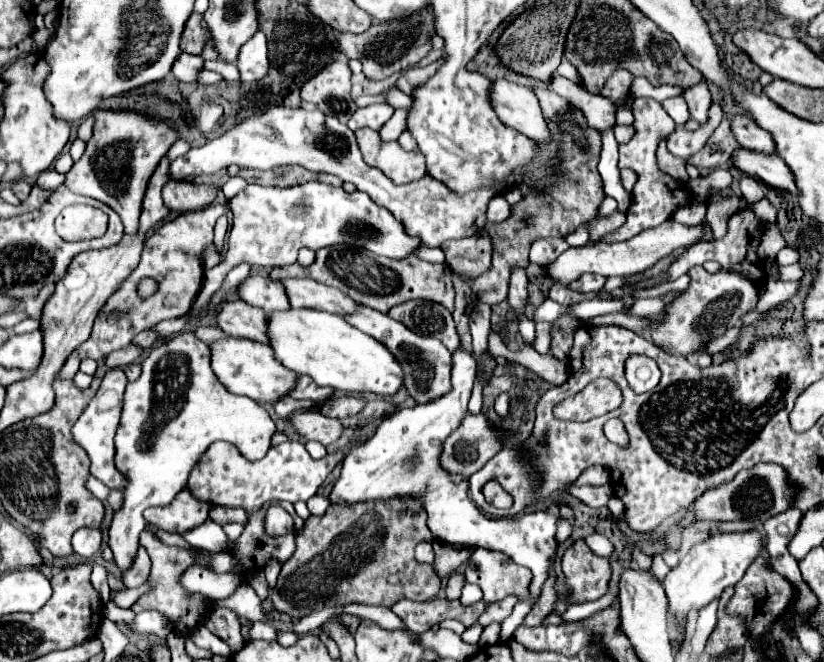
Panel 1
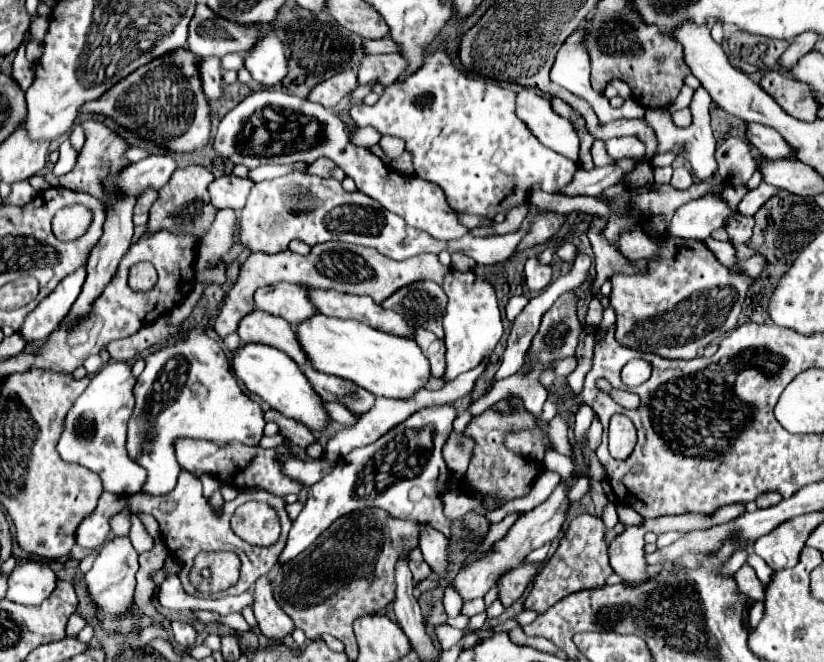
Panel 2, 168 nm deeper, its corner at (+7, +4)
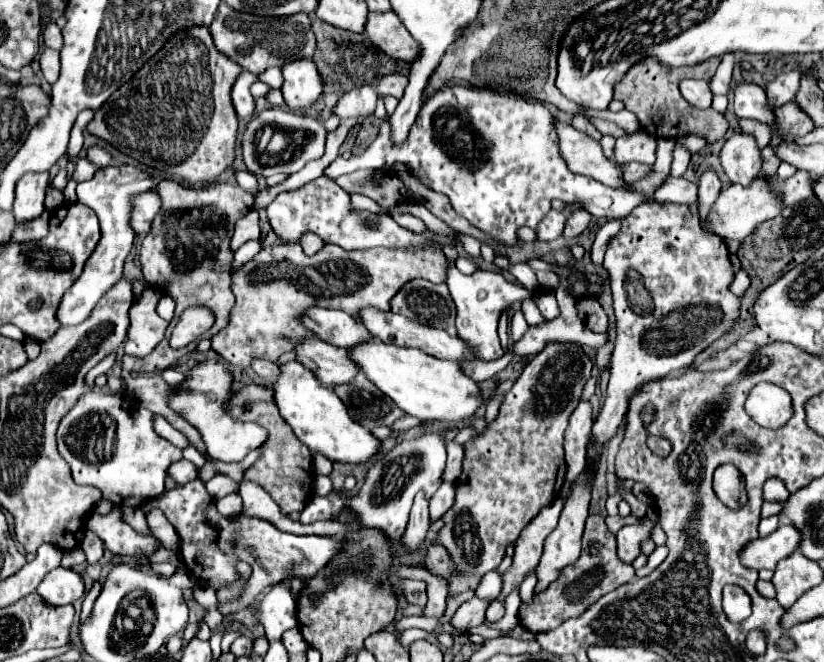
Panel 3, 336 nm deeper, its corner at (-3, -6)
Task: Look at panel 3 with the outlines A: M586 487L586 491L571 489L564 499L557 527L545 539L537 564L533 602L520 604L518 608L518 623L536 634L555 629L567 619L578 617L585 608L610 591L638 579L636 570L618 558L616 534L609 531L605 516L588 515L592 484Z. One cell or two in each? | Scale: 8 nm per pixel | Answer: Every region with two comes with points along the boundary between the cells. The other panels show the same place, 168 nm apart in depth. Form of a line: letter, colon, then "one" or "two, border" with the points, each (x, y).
A: two, border (588, 515), (582, 531), (580, 555), (547, 588), (534, 596)

